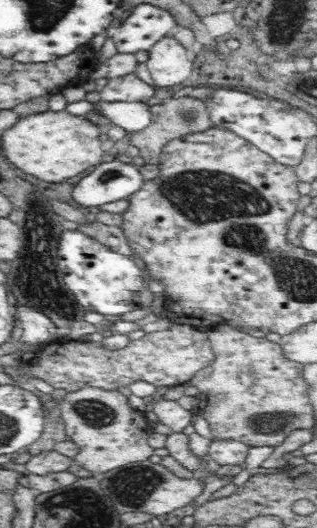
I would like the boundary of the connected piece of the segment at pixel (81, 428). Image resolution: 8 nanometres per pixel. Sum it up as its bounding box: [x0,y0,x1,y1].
[59,386,155,477]

